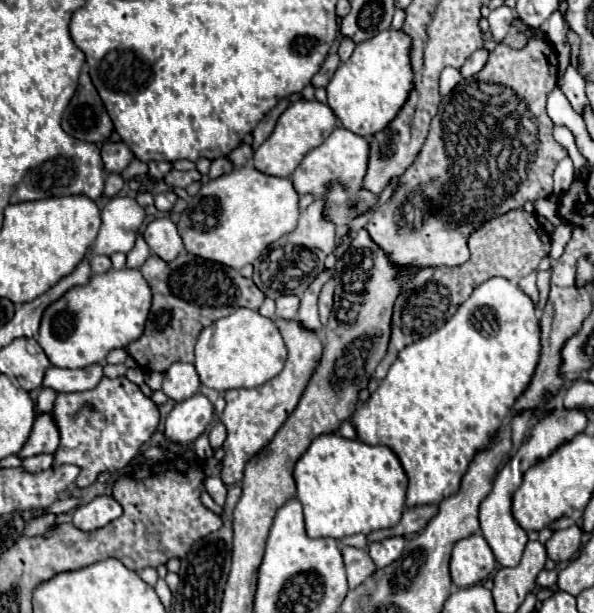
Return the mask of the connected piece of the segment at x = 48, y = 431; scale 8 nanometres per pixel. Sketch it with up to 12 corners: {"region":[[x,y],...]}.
{"region":[[51,414],[35,420],[31,436],[17,456],[23,460],[51,454],[59,430]]}

